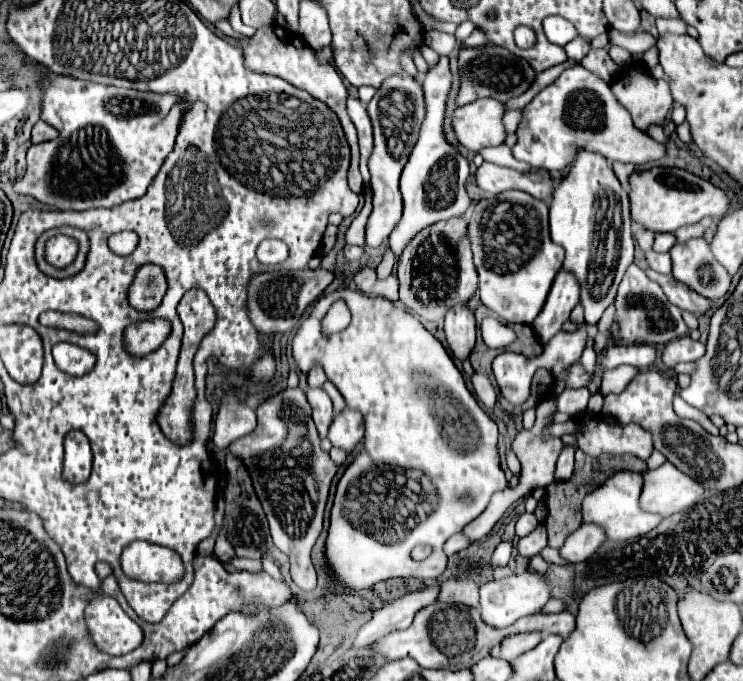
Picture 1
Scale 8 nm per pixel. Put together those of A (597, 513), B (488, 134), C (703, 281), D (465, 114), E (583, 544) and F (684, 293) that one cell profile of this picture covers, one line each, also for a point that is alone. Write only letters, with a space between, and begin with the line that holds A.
A
B D
C
E
F

